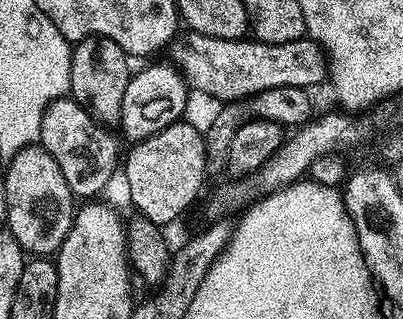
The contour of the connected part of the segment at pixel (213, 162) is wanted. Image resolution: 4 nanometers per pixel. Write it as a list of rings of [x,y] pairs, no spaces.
[[[273,87],[267,91],[261,91],[254,96],[245,97],[242,100],[224,102],[221,108],[205,127],[203,136],[205,139],[206,170],[217,173],[226,168],[229,159],[232,137],[244,123],[262,120],[279,122],[282,127],[296,127],[304,125],[312,120],[315,110],[311,105],[310,92],[299,87]]]

